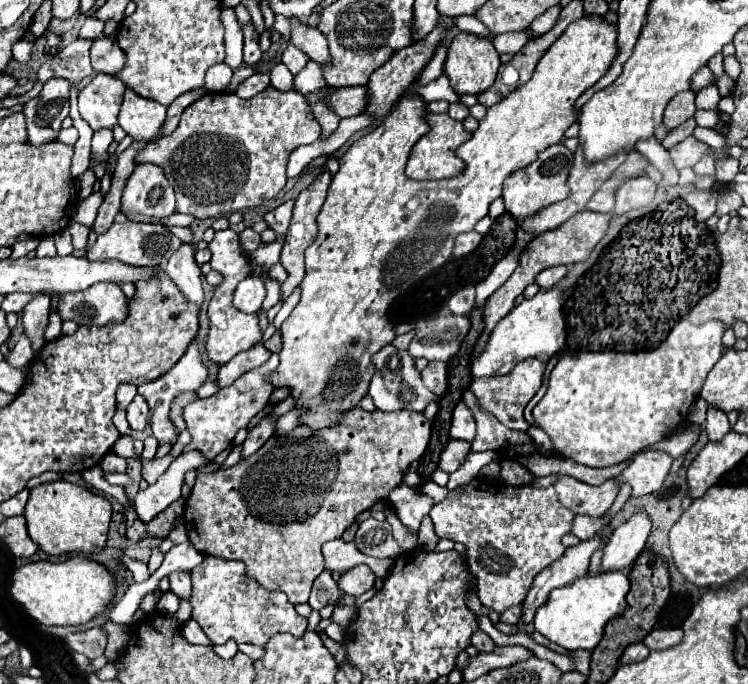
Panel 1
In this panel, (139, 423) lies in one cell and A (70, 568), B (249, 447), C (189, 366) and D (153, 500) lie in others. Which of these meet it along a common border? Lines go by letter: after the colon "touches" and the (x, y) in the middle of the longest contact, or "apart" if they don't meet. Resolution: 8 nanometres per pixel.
A: apart
B: apart
C: touches (147, 405)
D: apart

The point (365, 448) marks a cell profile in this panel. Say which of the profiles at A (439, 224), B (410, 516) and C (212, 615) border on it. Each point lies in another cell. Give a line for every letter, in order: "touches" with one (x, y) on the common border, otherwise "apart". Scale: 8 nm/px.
A: touches (328, 427)
B: touches (393, 489)
C: touches (252, 577)

